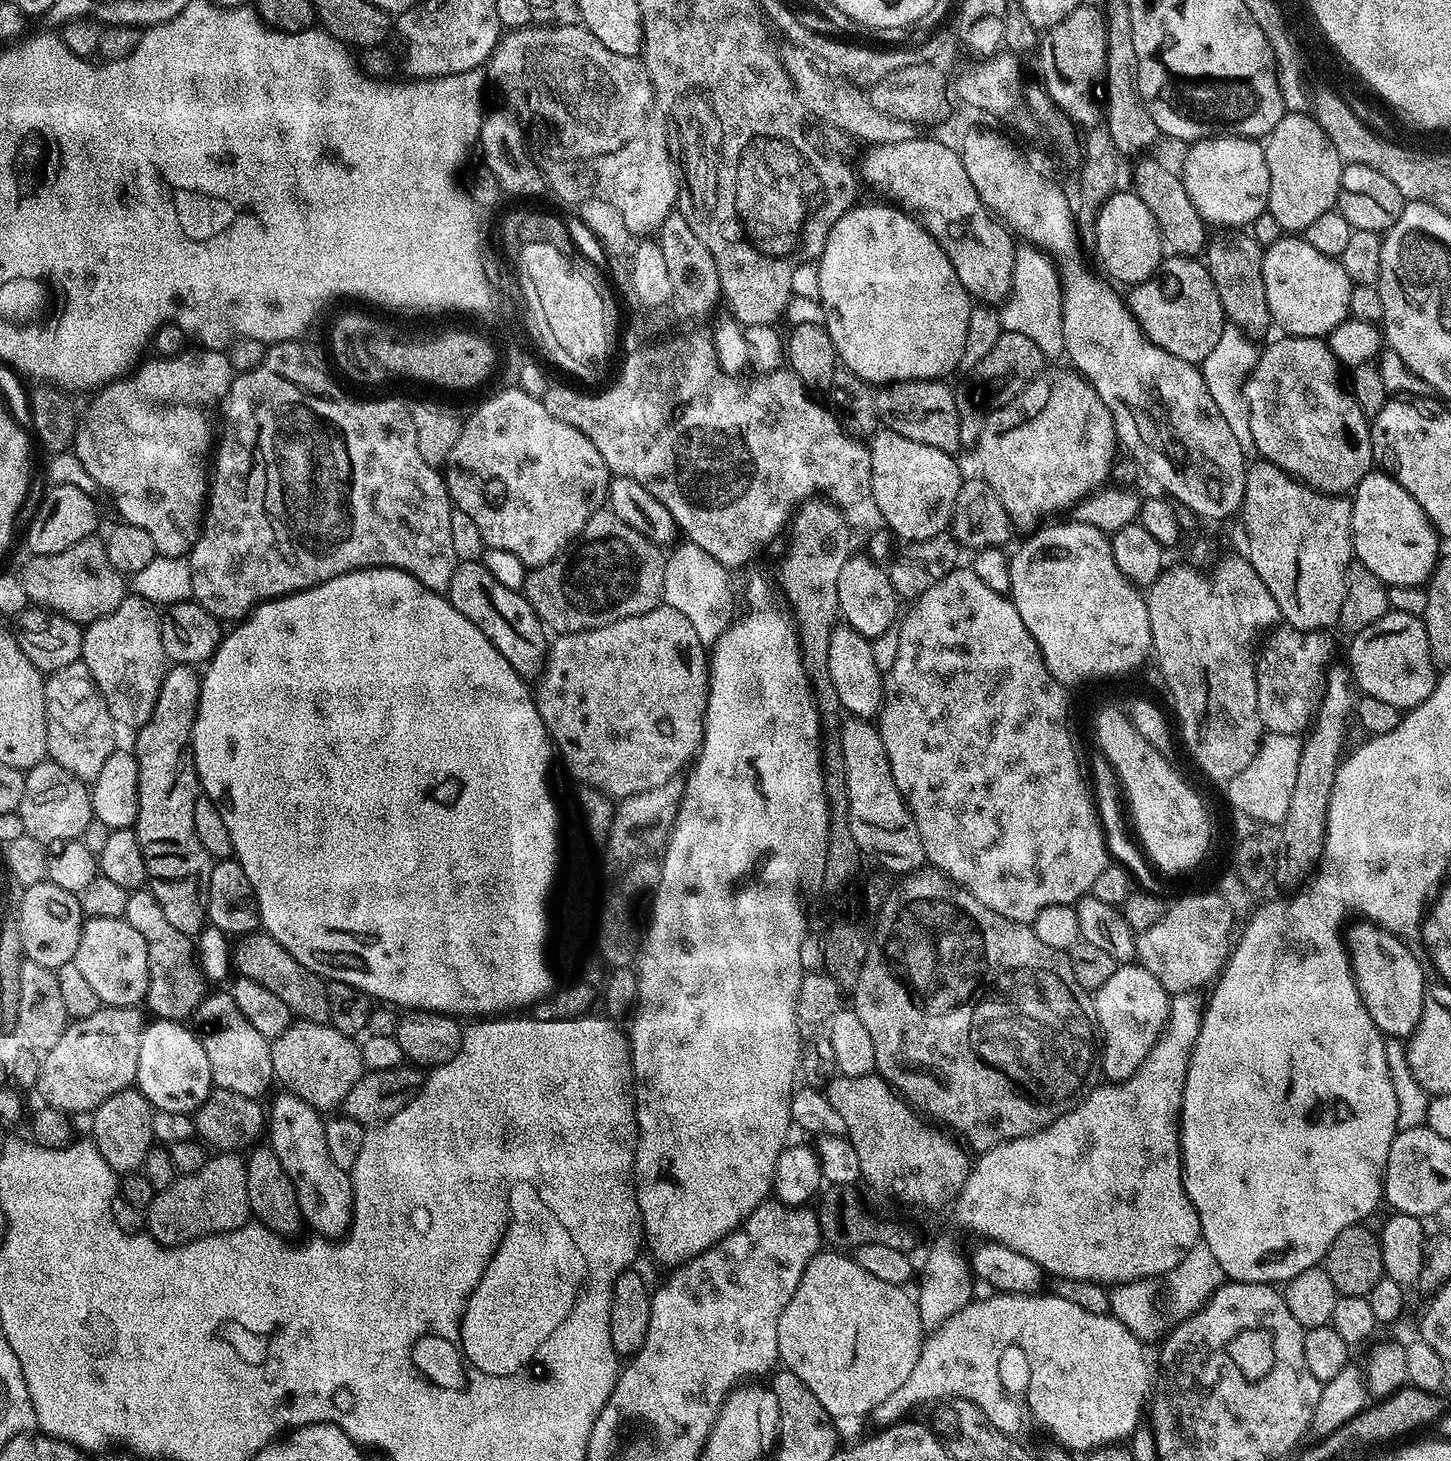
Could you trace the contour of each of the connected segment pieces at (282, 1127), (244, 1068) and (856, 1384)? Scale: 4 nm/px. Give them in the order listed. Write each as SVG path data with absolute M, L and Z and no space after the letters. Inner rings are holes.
M280 1094L280 1097L270 1104L270 1119L266 1128L272 1132L270 1146L274 1154L282 1162L282 1170L290 1174L290 1182L294 1182L294 1190L298 1194L298 1206L304 1216L304 1224L316 1231L320 1238L343 1238L348 1235L352 1227L352 1178L349 1173L342 1170L342 1166L334 1166L334 1158L330 1158L330 1150L326 1150L325 1121L321 1113L310 1107L306 1102L291 1094Z
M231 991L215 992L205 996L190 1017L191 1023L198 1029L200 1039L204 1041L206 1058L210 1058L212 1083L222 1090L234 1090L234 1094L264 1098L268 1087L274 1084L271 1043L258 1034L250 1022L246 1022L246 1014L238 1010L238 1002L234 1002Z
M821 1250L804 1267L802 1278L782 1314L778 1318L778 1360L792 1372L822 1402L833 1418L840 1416L867 1417L888 1395L894 1394L906 1382L918 1362L920 1347L924 1344L926 1329L920 1321L920 1311L915 1299L904 1293L898 1284L882 1282L858 1266L851 1255L839 1256L839 1251Z

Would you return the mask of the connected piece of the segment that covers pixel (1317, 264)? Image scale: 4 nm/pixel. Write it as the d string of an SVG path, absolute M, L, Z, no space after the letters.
M1296 234L1281 235L1278 242L1264 248L1262 262L1262 282L1266 286L1266 302L1270 306L1270 314L1275 327L1280 327L1289 336L1327 337L1343 320L1349 319L1350 298L1353 287L1352 279L1334 256L1321 254L1314 250L1310 242Z

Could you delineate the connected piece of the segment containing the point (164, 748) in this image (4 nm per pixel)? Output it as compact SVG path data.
M172 664L164 673L162 690L158 690L158 702L154 702L154 714L135 733L136 761L138 762L138 814L134 831L144 861L148 867L150 891L158 898L162 914L182 934L199 937L208 924L208 895L210 894L210 874L213 858L198 842L198 833L194 831L194 806L201 799L200 776L196 773L196 763L192 753L192 731L198 714L200 701L201 673L191 664Z

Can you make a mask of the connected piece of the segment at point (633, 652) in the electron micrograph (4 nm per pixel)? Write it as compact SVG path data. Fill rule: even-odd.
M661 603L659 608L650 610L646 614L622 618L618 622L610 622L601 628L557 635L548 649L548 659L538 680L540 689L535 689L534 699L538 714L546 726L559 759L561 756L568 763L569 770L586 779L583 781L589 785L599 788L613 798L623 798L632 792L639 792L641 788L652 788L656 784L669 781L675 777L672 775L684 763L687 765L697 755L699 746L704 741L704 715L708 705L709 679L710 656L706 651L706 645L698 642L698 633L694 631L694 626L690 626L689 620L683 614L678 614L678 610L674 610L666 603Z

